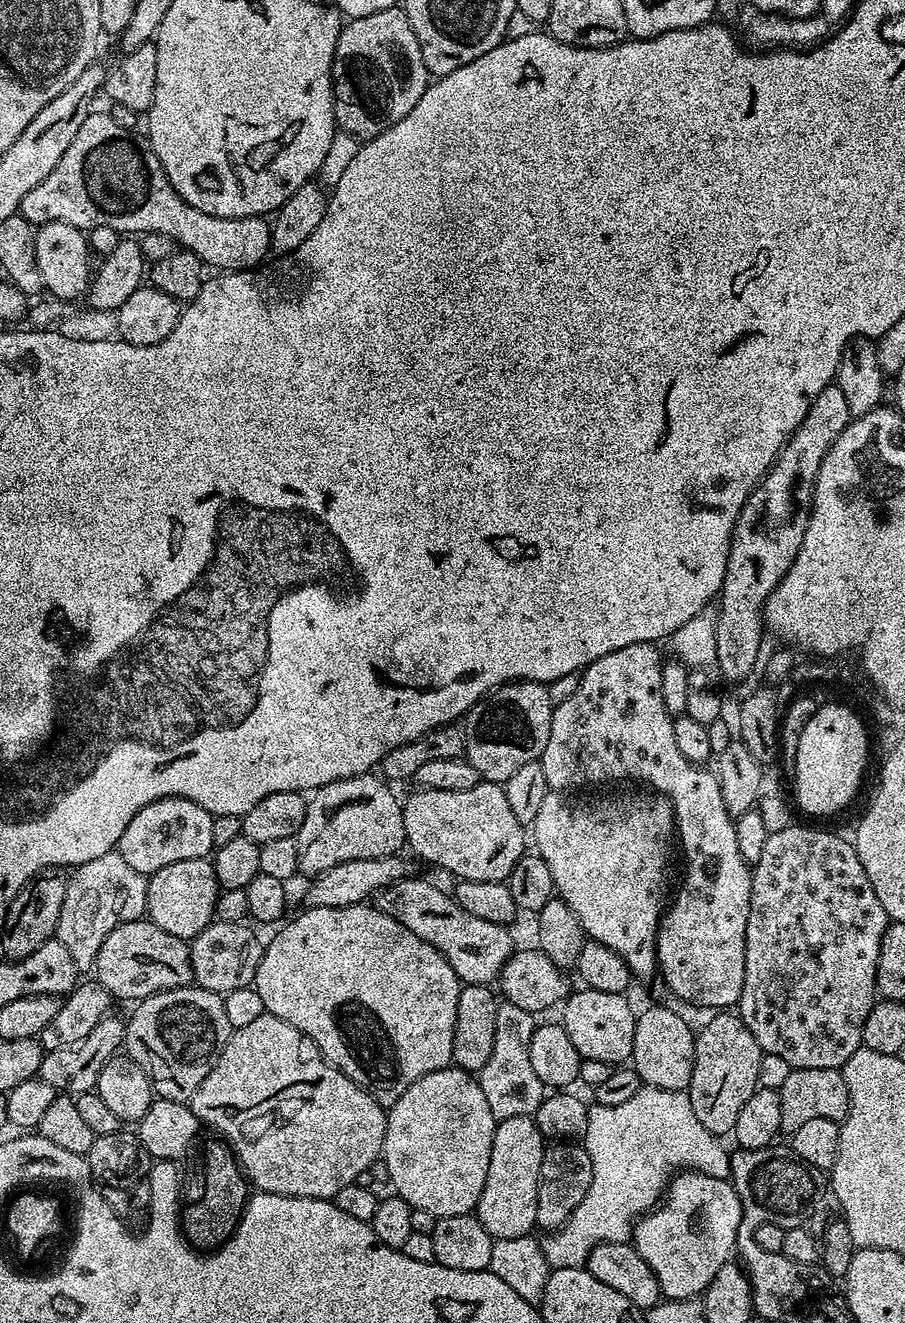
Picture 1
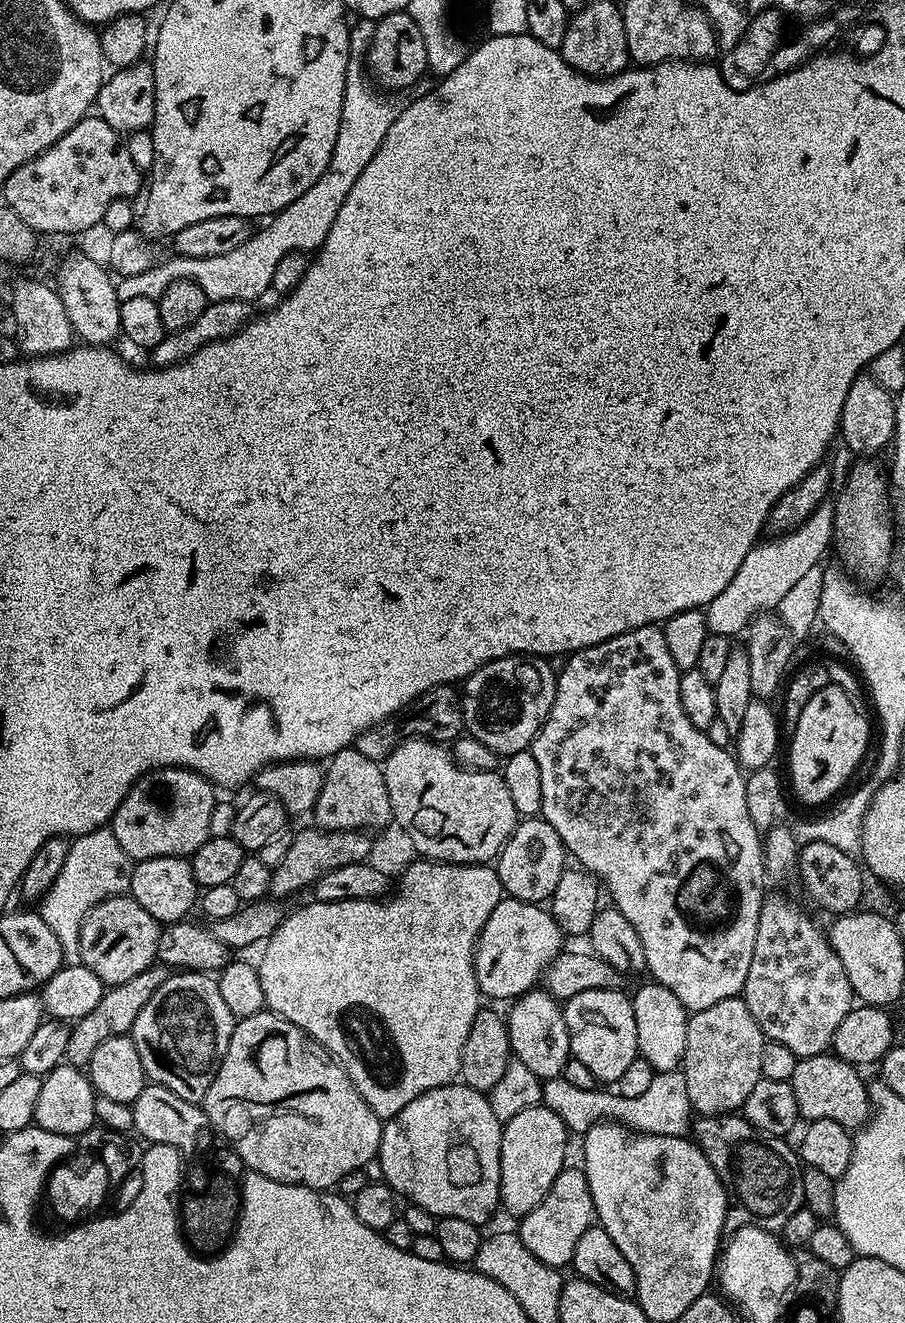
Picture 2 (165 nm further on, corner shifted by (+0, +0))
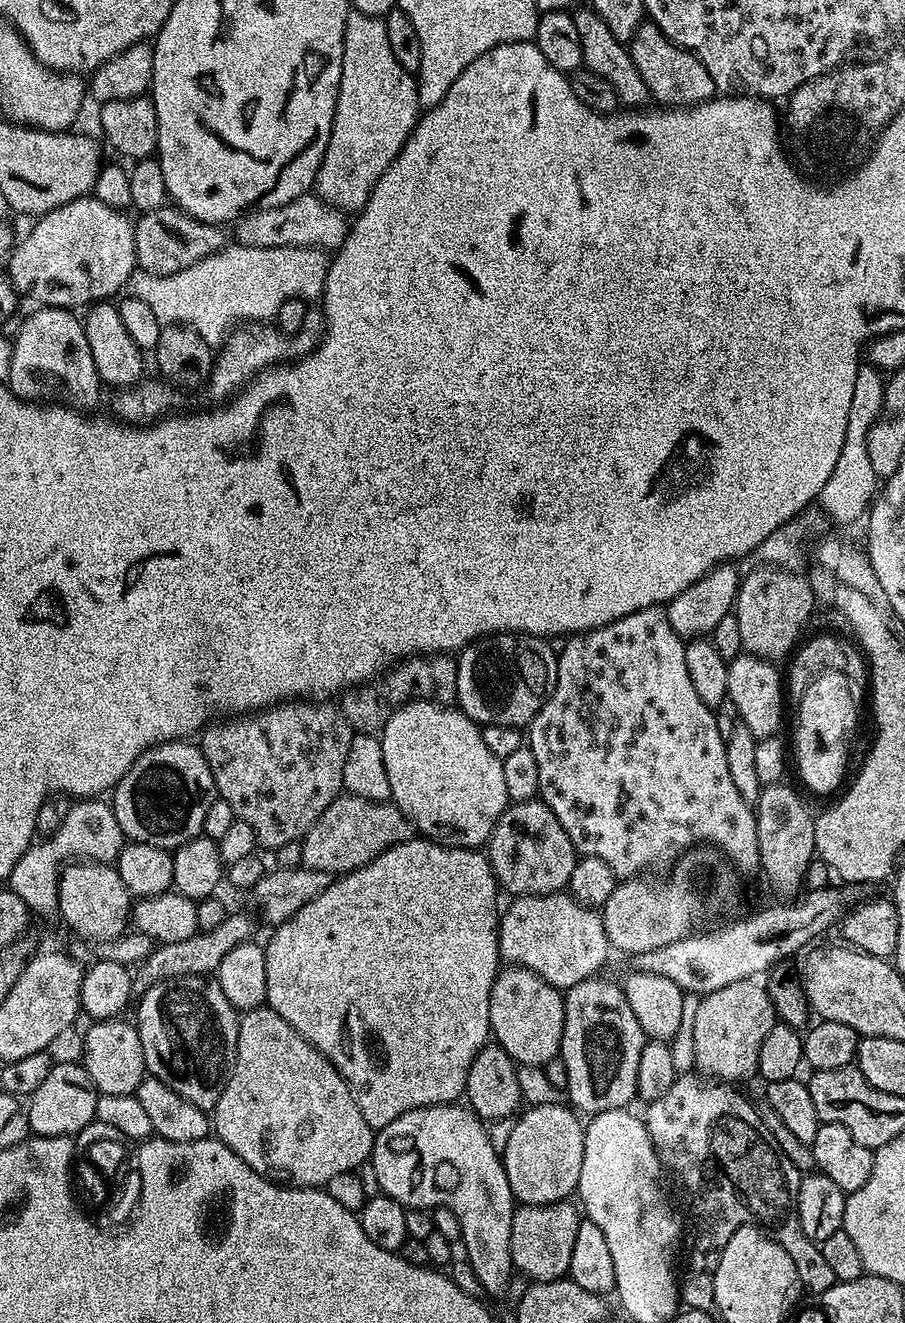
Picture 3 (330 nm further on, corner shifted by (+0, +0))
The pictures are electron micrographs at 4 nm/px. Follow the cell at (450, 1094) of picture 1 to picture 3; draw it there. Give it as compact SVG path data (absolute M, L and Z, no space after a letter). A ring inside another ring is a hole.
M460 1102L415 1108L394 1118L390 1126L375 1133L370 1161L377 1174L381 1193L394 1198L405 1208L454 1210L460 1223L462 1244L468 1247L466 1261L473 1268L481 1289L492 1296L500 1296L507 1290L508 1279L514 1276L510 1254L510 1226L514 1201L501 1153L494 1150L485 1121Z

